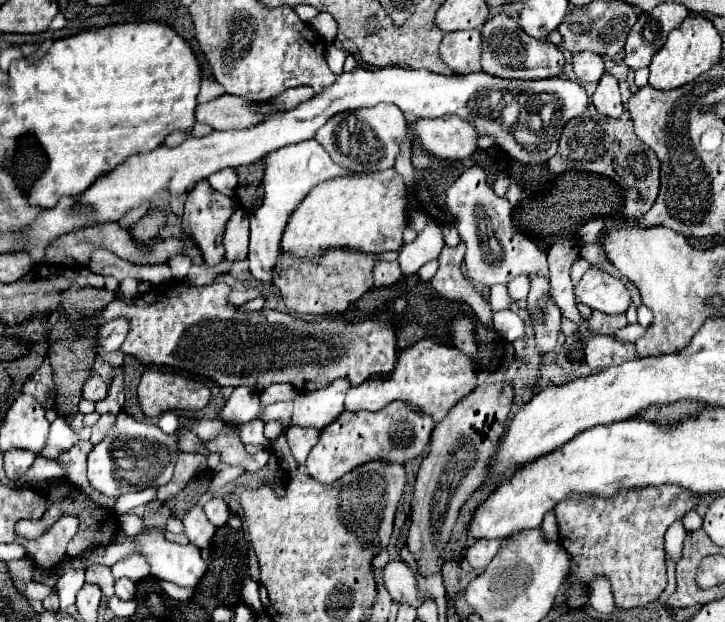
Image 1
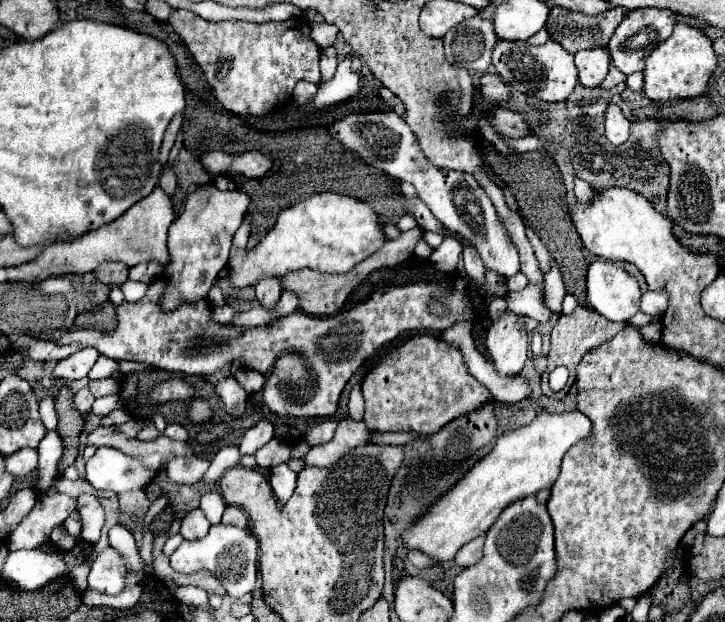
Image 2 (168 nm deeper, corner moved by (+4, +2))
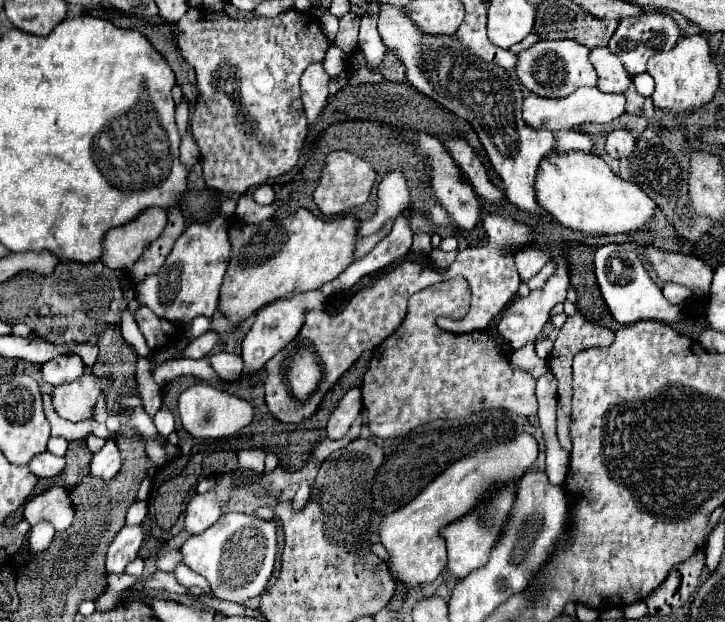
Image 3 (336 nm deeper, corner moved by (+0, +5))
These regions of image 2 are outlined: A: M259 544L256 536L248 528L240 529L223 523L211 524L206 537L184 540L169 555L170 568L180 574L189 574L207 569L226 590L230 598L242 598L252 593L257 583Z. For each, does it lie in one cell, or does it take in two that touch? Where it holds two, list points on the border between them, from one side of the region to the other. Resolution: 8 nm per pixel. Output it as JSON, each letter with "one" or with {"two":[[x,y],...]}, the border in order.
{"A":"one"}

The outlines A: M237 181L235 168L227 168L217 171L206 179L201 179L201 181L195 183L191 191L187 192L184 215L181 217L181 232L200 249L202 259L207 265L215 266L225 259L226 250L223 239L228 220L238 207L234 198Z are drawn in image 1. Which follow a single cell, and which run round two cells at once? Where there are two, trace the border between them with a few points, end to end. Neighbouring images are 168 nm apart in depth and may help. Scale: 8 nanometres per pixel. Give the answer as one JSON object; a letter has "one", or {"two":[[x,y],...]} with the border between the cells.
{"A":{"two":[[206,178],[213,188],[233,197]]}}

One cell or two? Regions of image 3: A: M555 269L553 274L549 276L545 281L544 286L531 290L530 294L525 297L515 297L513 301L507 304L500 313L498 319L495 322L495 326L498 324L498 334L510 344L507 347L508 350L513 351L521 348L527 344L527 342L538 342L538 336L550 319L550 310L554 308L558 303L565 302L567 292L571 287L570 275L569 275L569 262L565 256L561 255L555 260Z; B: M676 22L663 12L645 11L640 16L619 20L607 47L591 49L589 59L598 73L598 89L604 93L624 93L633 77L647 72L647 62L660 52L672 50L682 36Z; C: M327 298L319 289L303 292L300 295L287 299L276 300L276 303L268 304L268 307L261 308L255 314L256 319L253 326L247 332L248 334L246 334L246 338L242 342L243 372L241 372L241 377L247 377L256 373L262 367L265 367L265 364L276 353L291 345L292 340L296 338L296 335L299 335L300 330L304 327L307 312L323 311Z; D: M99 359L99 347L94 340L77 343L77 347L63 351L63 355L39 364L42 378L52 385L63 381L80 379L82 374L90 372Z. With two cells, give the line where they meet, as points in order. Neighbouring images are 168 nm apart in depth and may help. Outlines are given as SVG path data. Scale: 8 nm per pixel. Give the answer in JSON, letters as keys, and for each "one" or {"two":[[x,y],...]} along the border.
{"A":"one","B":{"two":[[606,47],[619,59],[632,77]]},"C":"one","D":{"two":[[63,355],[76,355],[89,370]]}}

